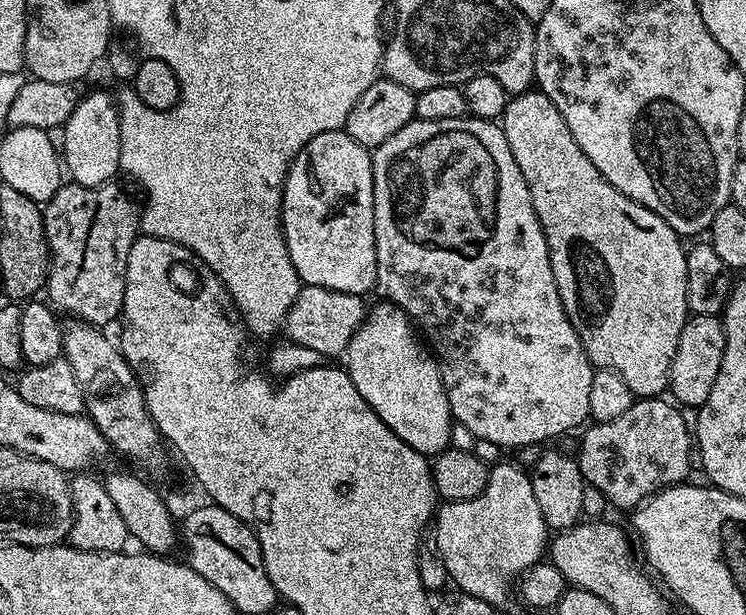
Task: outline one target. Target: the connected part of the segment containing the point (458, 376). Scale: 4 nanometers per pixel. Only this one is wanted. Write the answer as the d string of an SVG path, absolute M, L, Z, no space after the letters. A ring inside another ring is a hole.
M469 114L462 118L446 118L446 122L426 122L425 120L413 119L406 126L402 126L402 130L398 130L398 134L386 138L386 142L382 142L372 152L372 173L374 174L374 242L376 243L376 288L381 292L383 299L390 304L396 304L404 311L409 318L412 319L413 325L422 333L423 339L426 341L427 347L434 353L442 374L442 382L446 390L446 398L450 402L450 410L452 411L452 419L457 425L460 424L471 435L470 437L477 440L485 439L489 444L507 450L521 450L532 445L543 445L543 440L552 440L555 436L560 436L563 432L568 432L571 428L579 429L581 425L589 419L588 411L590 410L590 382L594 365L588 361L586 350L582 346L582 342L578 338L578 334L574 330L574 326L570 326L570 322L566 318L566 310L562 306L562 298L558 298L558 286L554 282L554 270L550 266L550 254L546 246L546 238L542 234L542 226L538 222L538 218L534 214L534 206L530 202L530 190L526 186L526 178L522 178L522 170L518 170L518 162L514 162L514 154L510 154L510 142L506 142L506 134L503 127L499 123L490 120L477 120L475 116Z

